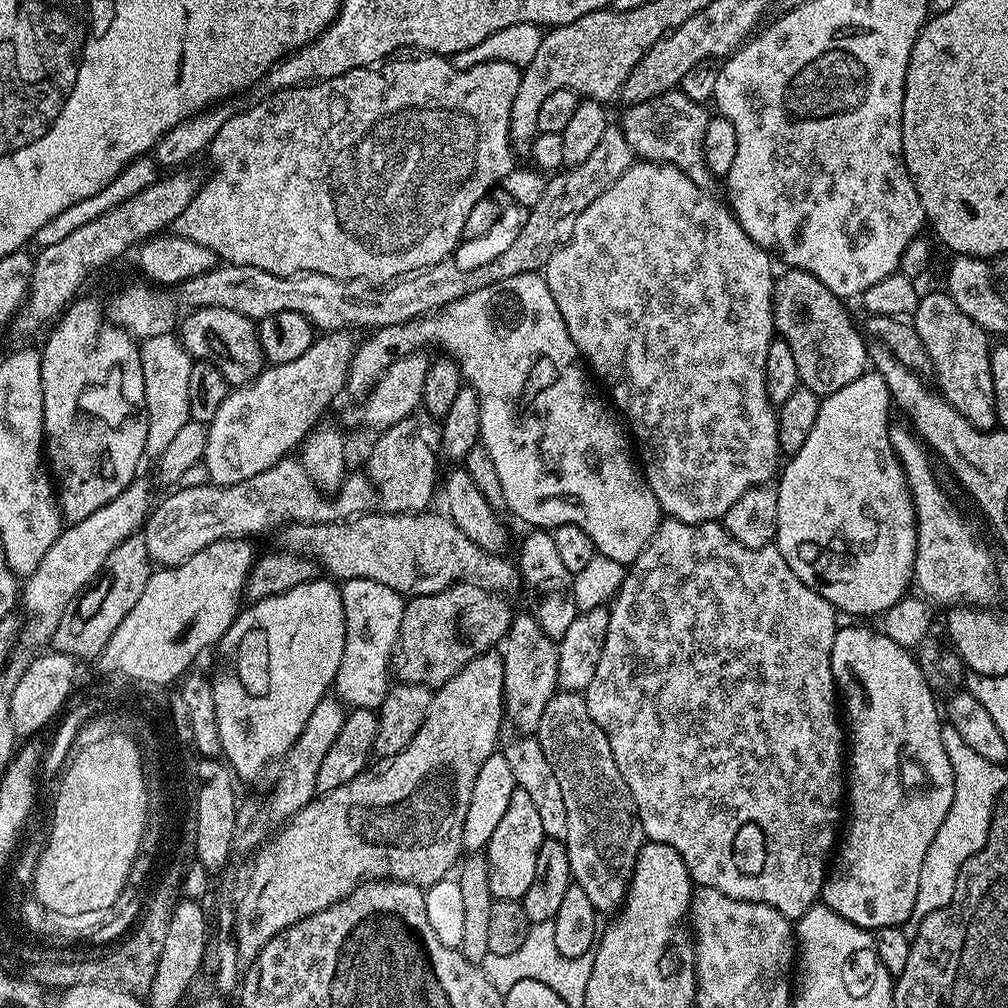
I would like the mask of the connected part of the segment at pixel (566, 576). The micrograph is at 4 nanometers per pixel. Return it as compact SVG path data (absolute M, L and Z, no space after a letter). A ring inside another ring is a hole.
M532 530L528 537L520 544L520 579L523 591L528 591L532 599L530 615L536 619L538 626L551 640L559 641L570 630L570 622L578 615L572 589L573 573L566 570L562 557L558 554L558 546L554 546L552 532L548 530Z

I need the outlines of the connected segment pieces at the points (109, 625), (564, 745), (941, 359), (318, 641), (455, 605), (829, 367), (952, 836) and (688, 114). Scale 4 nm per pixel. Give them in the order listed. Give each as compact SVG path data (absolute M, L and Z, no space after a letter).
M137 534L126 538L108 555L99 576L68 605L62 614L62 622L58 622L54 630L50 641L51 647L73 658L100 657L114 630L122 626L122 618L126 618L126 614L134 610L134 602L142 598L142 590L146 590L146 582L153 571L143 535Z
M557 690L553 693L550 700L546 702L546 710L542 710L542 716L538 718L538 726L534 730L534 735L536 741L542 746L542 754L546 754L546 762L550 762L550 770L554 770L554 774L558 777L558 786L562 790L562 802L566 802L566 838L563 841L570 862L573 881L586 893L586 898L590 898L590 902L596 907L597 913L615 913L623 905L624 898L628 894L628 884L632 881L632 871L641 848L645 847L646 837L642 822L638 818L638 806L634 802L634 794L630 794L630 786L626 786L626 778L622 778L622 774L618 770L618 762L614 762L614 750L610 750L610 742L604 731L598 726L598 722L594 722L594 718L590 718L588 703L585 702L583 695L579 692Z
M944 290L925 291L921 295L914 323L918 338L922 338L922 346L926 346L926 354L930 354L934 384L940 395L974 426L995 429L996 399L994 378L990 374L992 348L988 344L989 333L978 322L971 320Z
M323 579L310 580L307 584L303 584L301 588L286 590L283 596L271 596L245 607L230 626L230 630L226 630L226 634L219 642L220 665L216 668L216 676L211 677L212 689L214 690L214 710L218 722L218 738L220 739L221 753L226 757L228 767L241 781L243 781L242 779L254 779L275 756L280 758L285 755L286 750L292 747L292 741L300 736L300 732L306 726L308 716L314 714L316 701L325 699L327 692L324 691L327 688L329 691L333 687L334 677L338 674L338 666L340 665L340 653L344 651L345 646L345 622L342 619L339 587L333 586L327 579L324 579L325 581Z
M457 582L446 590L429 596L413 596L404 605L400 637L394 653L394 676L405 684L424 684L430 689L441 688L466 662L493 651L503 641L504 635L512 625L514 609L507 604L499 592L492 592L483 584Z
M788 268L787 270L784 270L784 273L777 275L775 277L773 286L772 286L772 322L775 328L775 331L778 333L779 339L784 340L787 342L787 344L790 346L790 351L794 353L794 362L798 365L798 378L800 379L801 385L803 387L806 387L810 389L812 392L816 393L817 396L823 398L825 396L829 396L832 392L837 392L838 390L842 390L842 386L850 386L850 382L854 382L854 378L858 378L860 375L862 375L863 372L869 371L870 368L870 361L868 358L868 344L866 343L865 337L862 335L860 337L860 332L858 329L856 329L856 324L854 321L851 320L850 317L848 317L848 312L846 309L844 309L845 301L841 299L839 296L835 296L832 291L830 291L829 288L826 286L822 286L822 282L818 282L818 278L814 278L814 274L810 274L809 272L803 272L801 268Z
M958 754L952 756L952 766L959 770L954 800L942 826L938 826L938 834L934 834L934 842L930 842L930 850L926 850L926 862L922 862L922 878L918 882L918 898L914 898L913 921L919 922L934 914L934 910L948 907L954 898L954 886L962 866L974 853L981 852L988 840L992 814L1006 784L992 776L983 776L985 761L979 758L969 761L968 768L963 769L963 758Z
M673 90L671 92L663 92L661 96L650 98L641 104L634 104L625 107L624 121L619 121L618 127L624 131L624 137L633 153L641 161L655 162L657 164L672 164L678 170L682 170L690 178L690 182L694 182L699 188L708 190L713 186L714 177L708 168L708 163L704 161L704 135L708 129L708 121L710 112L703 103L692 101L681 90Z

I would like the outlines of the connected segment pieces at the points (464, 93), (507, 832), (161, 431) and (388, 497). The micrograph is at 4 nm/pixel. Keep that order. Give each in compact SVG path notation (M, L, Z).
M420 54L417 60L396 60L400 58L388 58L379 66L370 68L351 68L346 74L335 76L329 80L317 80L310 84L300 84L296 88L283 88L277 92L265 95L265 100L260 100L257 104L249 106L245 112L239 110L233 111L231 118L224 123L222 130L218 130L218 134L214 134L211 144L208 145L207 155L212 155L212 160L220 169L213 174L207 181L201 183L200 188L196 192L196 197L190 202L190 206L186 206L186 210L182 210L182 214L178 214L174 225L175 235L182 238L190 238L194 242L198 242L202 246L210 249L215 256L221 261L227 262L229 265L238 267L257 267L258 270L268 271L270 274L280 276L298 276L301 273L317 272L318 274L326 274L333 276L339 280L367 280L369 282L391 282L401 279L413 272L422 272L425 268L440 264L442 261L449 259L453 255L458 244L460 244L464 235L464 227L466 226L466 218L470 215L470 210L474 204L480 199L487 197L501 182L510 175L514 169L514 153L512 151L512 143L508 135L510 134L510 106L514 102L514 94L518 94L518 82L520 81L521 69L510 62L498 62L491 60L485 64L479 64L473 68L455 68L451 59L435 54Z
M516 787L514 794L510 794L510 806L506 806L506 814L502 814L502 822L498 822L486 849L488 882L495 899L523 901L530 882L534 882L538 850L545 838L534 801L526 790Z
M173 333L153 334L140 346L147 426L147 455L158 457L190 420L188 380L194 360Z
M412 418L404 419L396 425L392 425L384 431L381 431L376 436L376 445L373 446L372 453L368 456L366 475L372 481L372 485L376 487L379 507L388 514L398 512L423 513L427 509L424 507L431 502L432 495L435 492L437 495L438 492L438 472L436 476L437 453L434 451L434 448L434 453L432 453L432 448L428 445L427 438L420 433L420 428L414 421L415 419Z

